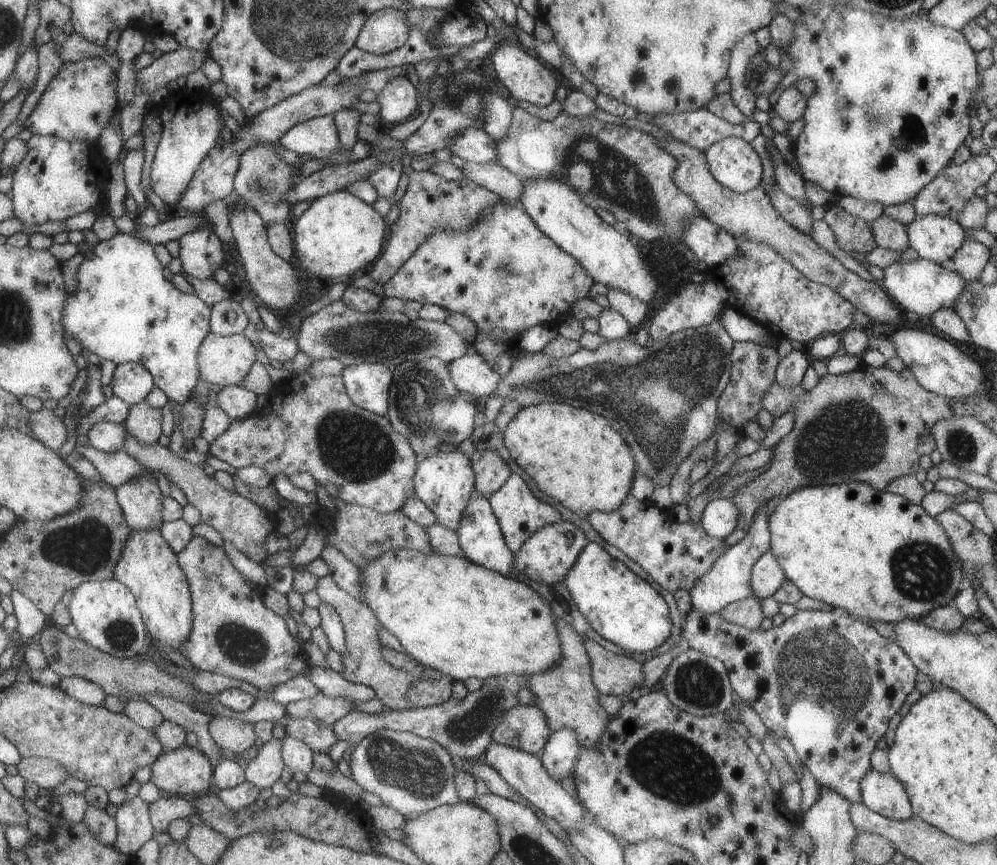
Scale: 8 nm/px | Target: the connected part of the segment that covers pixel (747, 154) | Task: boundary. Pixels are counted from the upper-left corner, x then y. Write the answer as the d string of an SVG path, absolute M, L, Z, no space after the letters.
M725 137L715 140L703 151L709 172L719 184L736 193L759 186L762 162L748 142Z

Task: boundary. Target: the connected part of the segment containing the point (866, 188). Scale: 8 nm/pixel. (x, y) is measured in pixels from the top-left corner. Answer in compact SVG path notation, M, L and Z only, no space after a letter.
M815 1L806 11L801 11L798 14L797 20L792 23L792 37L789 41L789 44L784 48L784 50L780 50L780 58L779 60L783 60L783 62L789 62L789 65L785 70L782 70L783 74L788 72L792 72L797 76L798 79L801 78L809 78L811 82L815 85L814 91L811 96L806 98L806 107L804 108L803 114L801 115L801 120L803 120L803 127L801 128L801 132L798 134L796 138L793 139L791 150L793 152L793 156L795 157L795 162L799 168L799 172L801 172L802 179L809 180L809 182L813 182L813 184L817 184L823 188L823 190L827 190L827 192L832 192L837 195L849 195L858 199L863 199L864 201L877 201L880 202L883 206L901 204L910 201L925 184L927 184L934 176L943 168L945 165L950 163L951 157L955 149L962 144L963 139L967 134L970 134L970 110L974 107L973 95L976 93L977 85L979 85L980 80L977 78L977 69L978 65L975 61L976 53L969 46L969 43L966 41L966 38L959 31L955 29L950 29L949 27L940 25L935 21L931 21L925 15L909 15L906 17L886 17L880 15L876 12L864 10L857 10L853 7L847 5L834 5L833 3L827 4L821 1Z

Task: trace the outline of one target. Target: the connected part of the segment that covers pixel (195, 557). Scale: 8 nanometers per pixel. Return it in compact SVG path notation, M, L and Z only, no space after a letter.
M195 535L191 542L178 553L181 568L190 580L194 604L194 623L190 639L180 648L179 652L190 664L199 671L211 671L250 682L261 691L273 690L280 684L289 682L291 676L299 676L310 671L301 666L303 650L297 652L297 643L291 640L288 621L273 612L264 601L263 586L245 579L245 576L233 566L231 558L223 547L207 542L205 538Z

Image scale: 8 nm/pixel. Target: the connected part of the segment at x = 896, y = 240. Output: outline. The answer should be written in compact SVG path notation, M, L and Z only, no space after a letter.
M883 214L867 224L876 246L889 248L889 250L903 250L909 247L904 224Z

